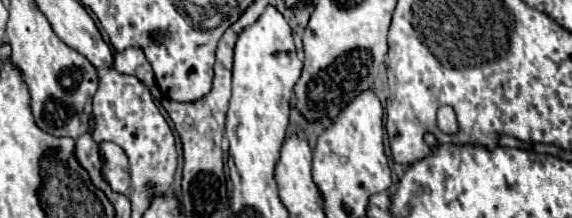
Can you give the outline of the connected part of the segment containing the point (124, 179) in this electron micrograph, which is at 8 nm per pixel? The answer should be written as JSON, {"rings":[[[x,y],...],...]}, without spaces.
{"rings":[[[110,141],[100,143],[100,155],[102,155],[102,177],[108,181],[112,191],[126,195],[130,187],[130,173],[128,173],[128,159],[120,147],[116,147]]]}

